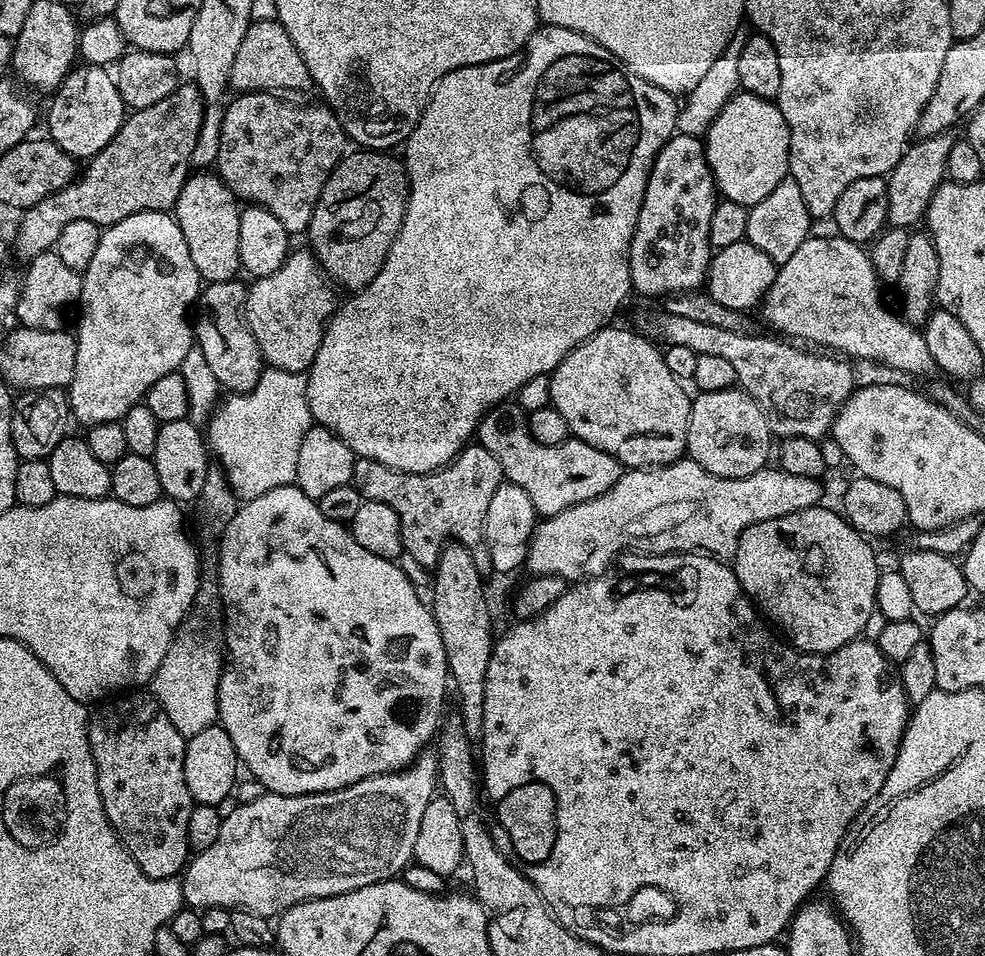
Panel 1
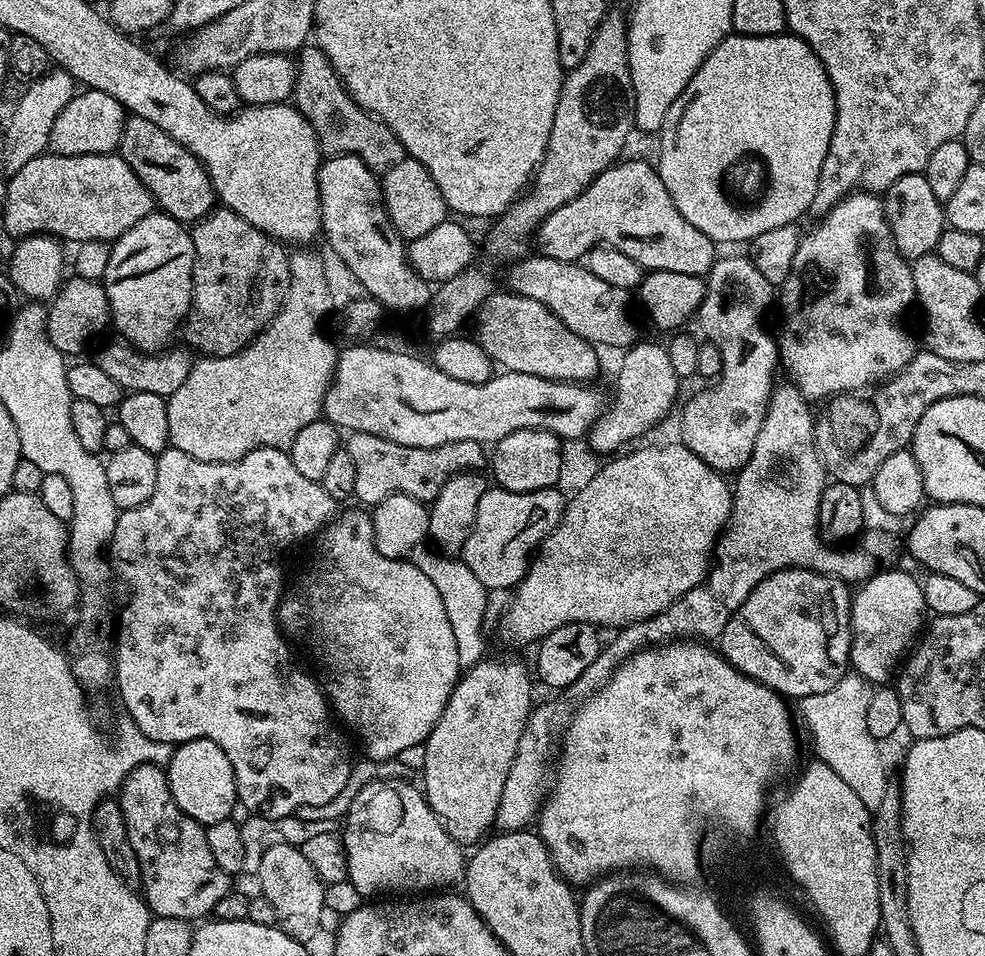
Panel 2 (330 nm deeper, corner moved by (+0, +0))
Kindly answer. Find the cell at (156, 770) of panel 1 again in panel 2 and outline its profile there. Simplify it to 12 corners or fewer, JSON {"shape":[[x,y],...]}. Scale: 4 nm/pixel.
{"shape":[[167,771],[120,785],[151,915],[196,922],[230,891]]}

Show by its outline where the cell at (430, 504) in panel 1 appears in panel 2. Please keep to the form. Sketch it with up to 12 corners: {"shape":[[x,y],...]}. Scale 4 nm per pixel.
{"shape":[[354,432],[355,499],[430,502],[480,472],[485,445],[402,446]]}

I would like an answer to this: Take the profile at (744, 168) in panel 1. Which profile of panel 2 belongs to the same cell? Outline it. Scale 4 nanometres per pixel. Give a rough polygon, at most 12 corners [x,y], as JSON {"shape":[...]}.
{"shape":[[729,34],[658,174],[717,245],[797,223],[836,95],[802,38]]}

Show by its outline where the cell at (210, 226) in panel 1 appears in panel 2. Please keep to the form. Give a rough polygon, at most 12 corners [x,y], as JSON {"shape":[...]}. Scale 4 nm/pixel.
{"shape":[[129,115],[118,154],[191,226],[217,207],[204,163]]}

